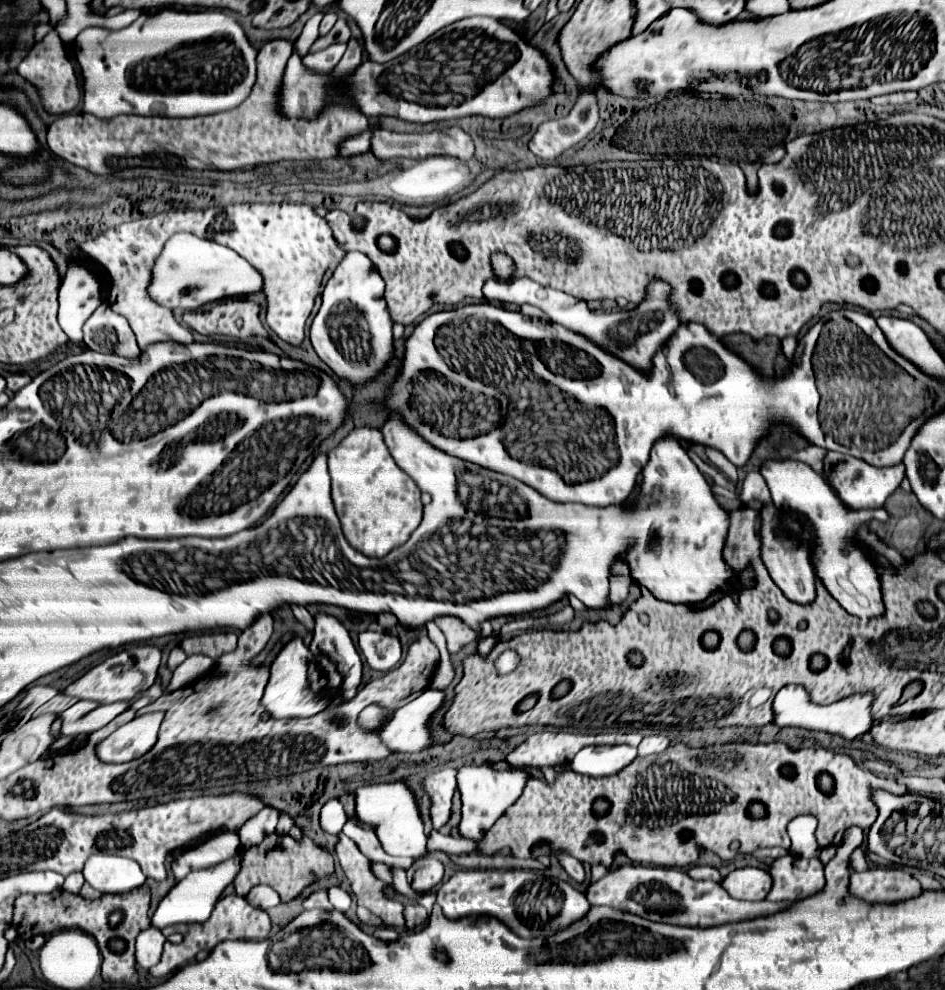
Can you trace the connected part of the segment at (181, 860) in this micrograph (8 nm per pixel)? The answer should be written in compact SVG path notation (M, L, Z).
M221 832L177 856L171 864L173 876L179 882L193 870L209 868L231 858L237 850L239 850L239 836L235 832Z

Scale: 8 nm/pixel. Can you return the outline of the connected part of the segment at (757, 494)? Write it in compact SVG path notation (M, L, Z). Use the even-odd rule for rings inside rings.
M749 472L747 478L743 480L741 502L751 502L751 500L761 500L763 504L771 504L771 494L767 488L767 482L759 472Z

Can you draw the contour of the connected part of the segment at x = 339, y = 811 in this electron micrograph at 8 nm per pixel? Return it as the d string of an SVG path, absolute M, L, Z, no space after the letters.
M329 800L323 808L321 808L321 828L329 834L339 834L343 830L347 822L345 810L341 806L339 800Z

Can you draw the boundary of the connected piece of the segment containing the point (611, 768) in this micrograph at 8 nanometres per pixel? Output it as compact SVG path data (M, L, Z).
M626 744L614 746L587 746L577 752L569 764L573 772L589 778L615 776L625 766L629 766L637 756L637 748Z

